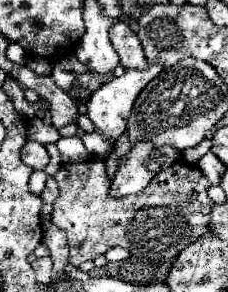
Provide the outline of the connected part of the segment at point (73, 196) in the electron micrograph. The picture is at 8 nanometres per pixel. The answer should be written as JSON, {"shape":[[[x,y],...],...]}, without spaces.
{"shape":[[[90,157],[88,161],[80,161],[80,163],[62,163],[54,179],[60,187],[60,195],[52,203],[54,211],[50,221],[66,231],[68,247],[70,247],[70,263],[74,267],[78,267],[84,261],[92,261],[98,255],[104,255],[110,247],[122,247],[136,257],[144,257],[152,261],[170,261],[186,245],[194,243],[208,229],[212,201],[206,195],[206,189],[210,187],[210,181],[204,177],[204,173],[198,167],[174,163],[172,167],[160,171],[156,179],[152,179],[152,183],[140,195],[126,197],[126,199],[112,199],[108,195],[110,177],[106,173],[106,161],[98,157]]]}

